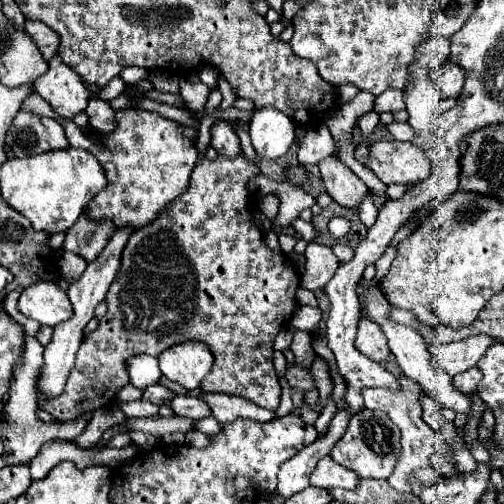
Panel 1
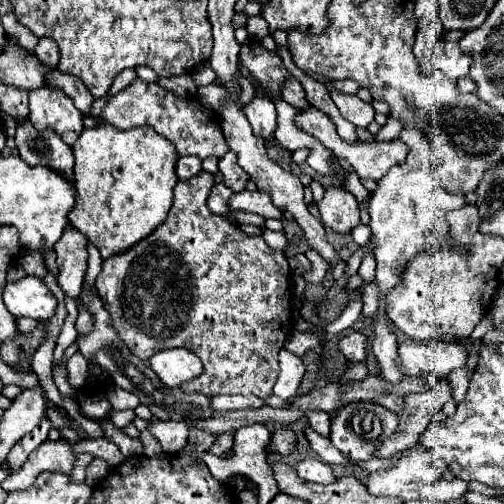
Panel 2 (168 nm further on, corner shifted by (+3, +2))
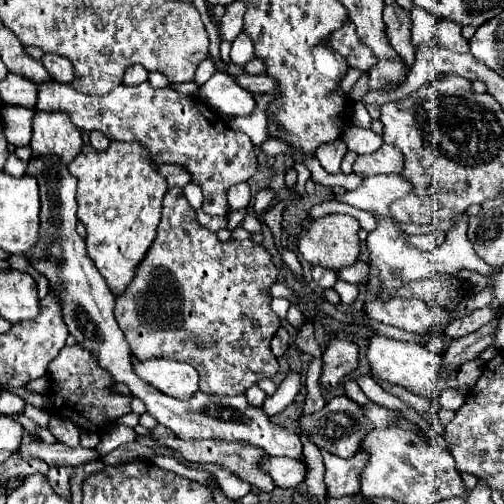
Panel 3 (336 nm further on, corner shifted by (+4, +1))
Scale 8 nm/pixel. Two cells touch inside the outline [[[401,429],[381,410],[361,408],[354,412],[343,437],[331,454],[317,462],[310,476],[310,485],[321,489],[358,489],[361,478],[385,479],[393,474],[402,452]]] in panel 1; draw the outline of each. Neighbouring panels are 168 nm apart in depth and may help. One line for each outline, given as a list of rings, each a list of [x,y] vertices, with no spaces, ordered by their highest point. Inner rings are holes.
[[[361,408],[354,412],[343,437],[331,450],[330,457],[352,469],[361,478],[385,479],[393,474],[402,452],[401,429],[381,410]]]
[[[327,455],[317,462],[315,470],[310,476],[310,485],[321,487],[321,489],[358,489],[361,482],[361,477],[352,469],[348,469],[337,463]]]

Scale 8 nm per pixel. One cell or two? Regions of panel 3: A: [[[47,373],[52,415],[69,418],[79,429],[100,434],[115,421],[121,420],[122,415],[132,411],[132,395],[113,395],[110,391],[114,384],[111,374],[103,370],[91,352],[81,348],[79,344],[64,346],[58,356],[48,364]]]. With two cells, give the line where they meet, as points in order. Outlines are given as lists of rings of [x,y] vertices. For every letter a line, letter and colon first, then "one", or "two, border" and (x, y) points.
A: one

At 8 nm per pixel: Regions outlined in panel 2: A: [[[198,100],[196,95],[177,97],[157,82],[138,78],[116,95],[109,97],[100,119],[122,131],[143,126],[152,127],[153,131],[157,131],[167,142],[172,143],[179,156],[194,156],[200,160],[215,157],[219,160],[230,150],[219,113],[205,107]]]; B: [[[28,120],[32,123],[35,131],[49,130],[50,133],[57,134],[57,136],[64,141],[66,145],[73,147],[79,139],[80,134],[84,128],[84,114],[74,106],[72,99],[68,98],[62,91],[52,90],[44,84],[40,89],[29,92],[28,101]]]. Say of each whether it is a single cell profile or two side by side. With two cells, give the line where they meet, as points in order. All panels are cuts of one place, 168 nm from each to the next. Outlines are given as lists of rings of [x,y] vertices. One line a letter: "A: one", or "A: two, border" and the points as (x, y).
A: one
B: one

